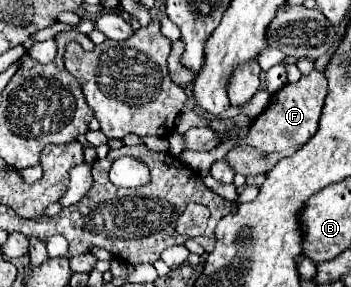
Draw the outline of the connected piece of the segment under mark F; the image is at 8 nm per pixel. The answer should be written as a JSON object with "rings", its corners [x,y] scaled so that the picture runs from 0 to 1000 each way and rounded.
{"rings":[[[892,251],[863,265],[852,286],[829,286],[783,321],[766,348],[766,369],[749,383],[744,404],[715,439],[704,488],[664,516],[641,557],[675,606],[755,606],[766,599],[801,551],[840,537],[886,474],[897,474],[920,390],[920,362],[932,341],[932,272],[920,251]]]}

